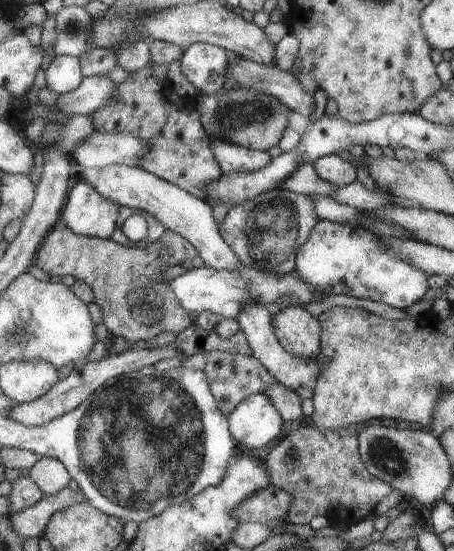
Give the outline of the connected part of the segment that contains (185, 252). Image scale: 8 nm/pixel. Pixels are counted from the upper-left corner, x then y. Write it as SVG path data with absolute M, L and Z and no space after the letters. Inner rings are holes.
M65 226L65 228L53 228L53 232L45 237L41 243L41 248L38 250L36 264L48 275L65 276L71 274L76 280L83 280L93 291L94 302L100 307L102 323L105 328L114 337L122 336L125 340L135 343L138 340L151 340L161 332L181 332L194 323L185 308L181 306L180 300L176 298L172 283L169 280L161 280L159 277L163 276L163 271L166 268L183 264L184 261L187 263L189 259L193 260L199 256L199 253L188 239L169 229L166 229L161 239L155 240L153 244L149 244L145 248L137 248L123 246L110 238L79 236L79 234L73 234ZM164 244L167 244L171 250L171 256L167 256L167 260L161 260L161 246Z

